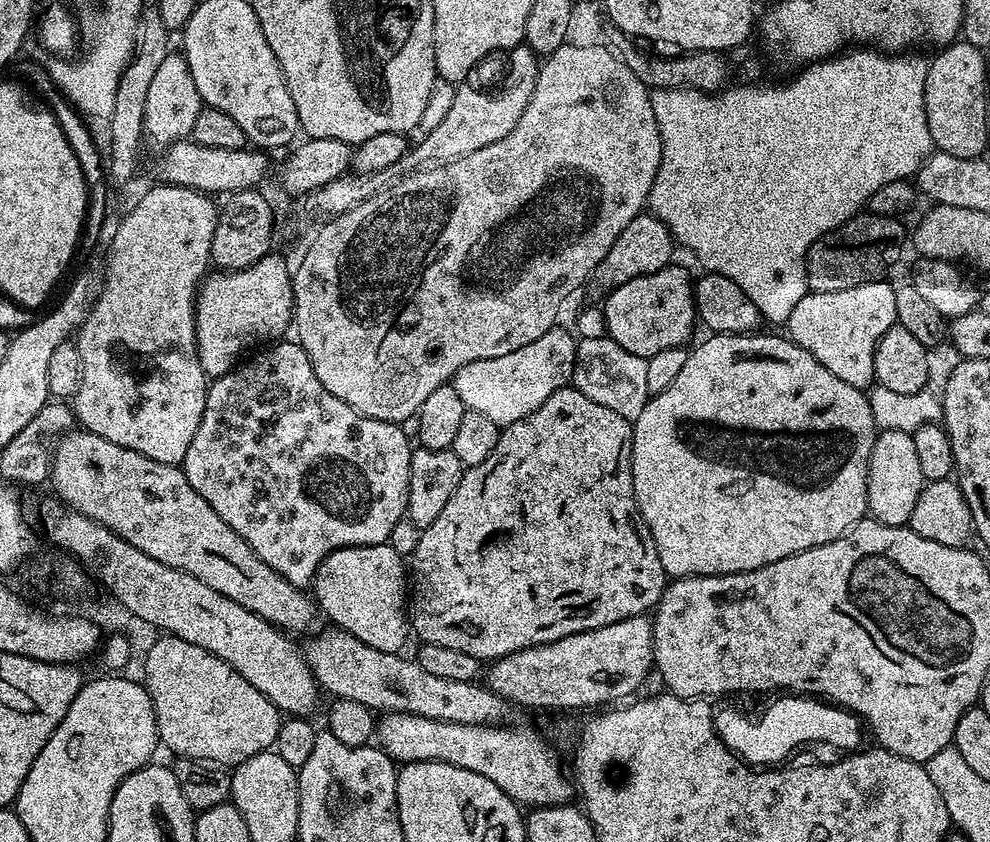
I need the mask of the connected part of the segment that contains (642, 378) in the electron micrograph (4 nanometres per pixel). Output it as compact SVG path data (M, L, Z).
M586 338L576 345L576 361L572 371L571 383L586 398L598 402L598 406L606 406L629 422L635 422L638 414L642 414L642 406L646 406L650 395L646 382L647 359L638 354L630 354L630 350L622 350L618 342L602 338Z

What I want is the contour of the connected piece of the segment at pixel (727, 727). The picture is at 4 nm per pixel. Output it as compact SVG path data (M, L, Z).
M786 694L781 697L756 720L734 708L719 709L713 715L720 741L744 763L758 768L774 766L783 763L783 759L800 746L814 742L822 742L838 752L852 752L861 745L864 728L855 713L809 696Z

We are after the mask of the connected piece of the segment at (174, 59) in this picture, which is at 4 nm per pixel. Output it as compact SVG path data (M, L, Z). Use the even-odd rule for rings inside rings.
M170 50L166 59L158 66L150 91L146 97L146 114L144 115L144 136L160 150L191 137L194 122L198 118L202 101L198 94L198 86L194 86L194 74L190 74L190 66L186 62L183 51Z

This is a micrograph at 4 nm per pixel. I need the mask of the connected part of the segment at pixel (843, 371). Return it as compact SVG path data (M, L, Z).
M887 279L878 282L866 282L862 286L850 286L850 290L834 290L830 294L808 292L794 311L786 325L787 335L795 344L802 346L830 374L842 378L842 382L850 382L850 386L861 390L873 387L874 350L892 325L896 323L894 310L895 287Z

